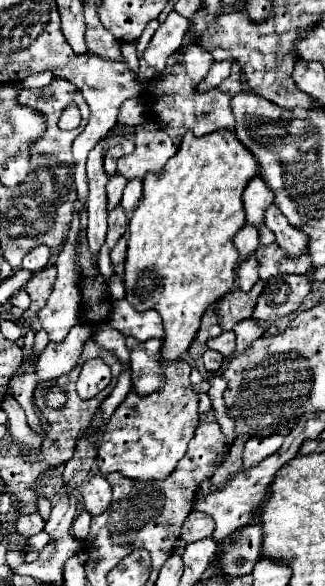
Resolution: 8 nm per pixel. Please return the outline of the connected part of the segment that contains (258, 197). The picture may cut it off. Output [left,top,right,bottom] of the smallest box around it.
[243,177,273,227]

